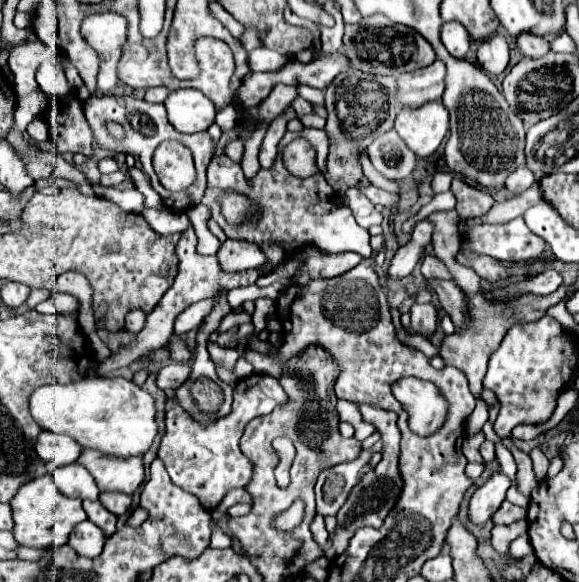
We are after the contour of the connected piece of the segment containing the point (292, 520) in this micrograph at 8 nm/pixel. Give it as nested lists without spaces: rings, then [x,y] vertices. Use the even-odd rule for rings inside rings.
[[[296,500],[288,510],[284,511],[276,518],[276,526],[280,530],[292,530],[294,526],[298,526],[302,522],[302,512],[304,512],[304,504],[300,500]]]

